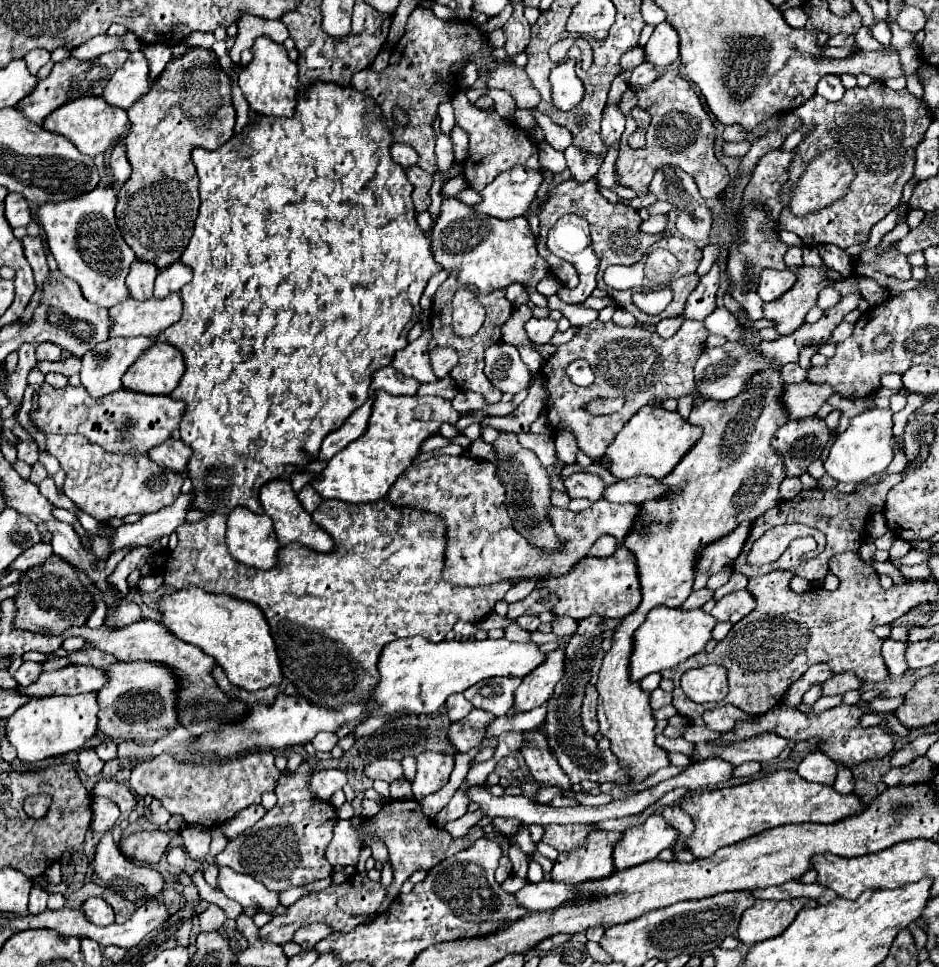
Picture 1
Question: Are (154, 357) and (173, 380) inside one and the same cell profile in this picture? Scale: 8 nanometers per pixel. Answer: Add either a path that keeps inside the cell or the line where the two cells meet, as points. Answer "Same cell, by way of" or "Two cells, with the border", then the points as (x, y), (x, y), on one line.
Same cell, by way of (159, 366)

